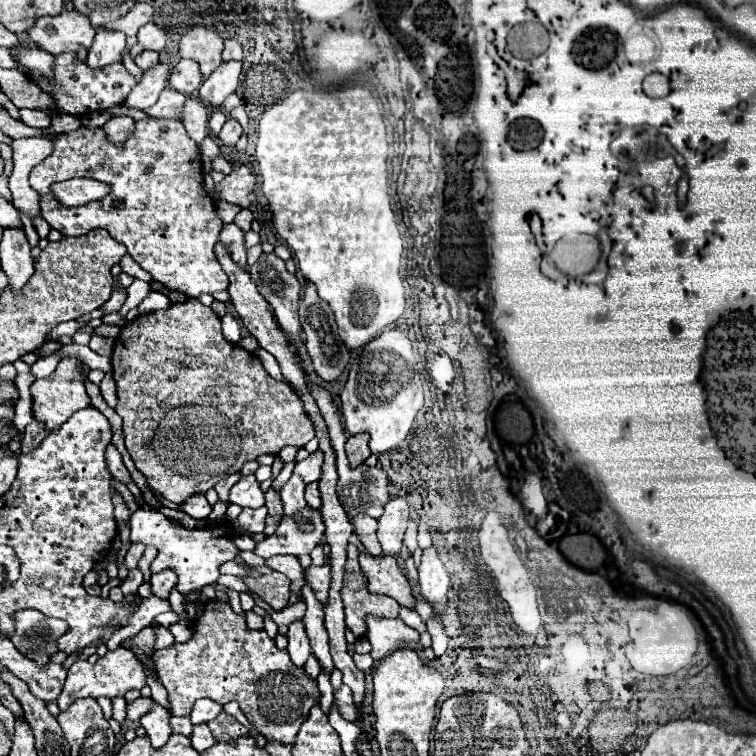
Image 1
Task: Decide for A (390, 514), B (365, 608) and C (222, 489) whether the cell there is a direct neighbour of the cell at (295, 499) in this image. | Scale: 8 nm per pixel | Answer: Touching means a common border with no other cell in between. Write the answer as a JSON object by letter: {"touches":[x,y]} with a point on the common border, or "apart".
{"A":"apart","B":"apart","C":"apart"}

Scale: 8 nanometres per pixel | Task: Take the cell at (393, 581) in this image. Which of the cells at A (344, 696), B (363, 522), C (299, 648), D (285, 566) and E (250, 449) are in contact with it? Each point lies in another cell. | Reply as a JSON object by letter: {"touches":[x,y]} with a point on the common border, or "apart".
{"A":"apart","B":{"touches":[370,553]},"C":"apart","D":"apart","E":"apart"}

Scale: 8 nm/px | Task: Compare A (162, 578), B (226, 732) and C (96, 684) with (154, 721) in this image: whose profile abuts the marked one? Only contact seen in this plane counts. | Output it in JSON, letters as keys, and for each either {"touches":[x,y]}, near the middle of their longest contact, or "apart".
{"A":"apart","B":"apart","C":"apart"}

